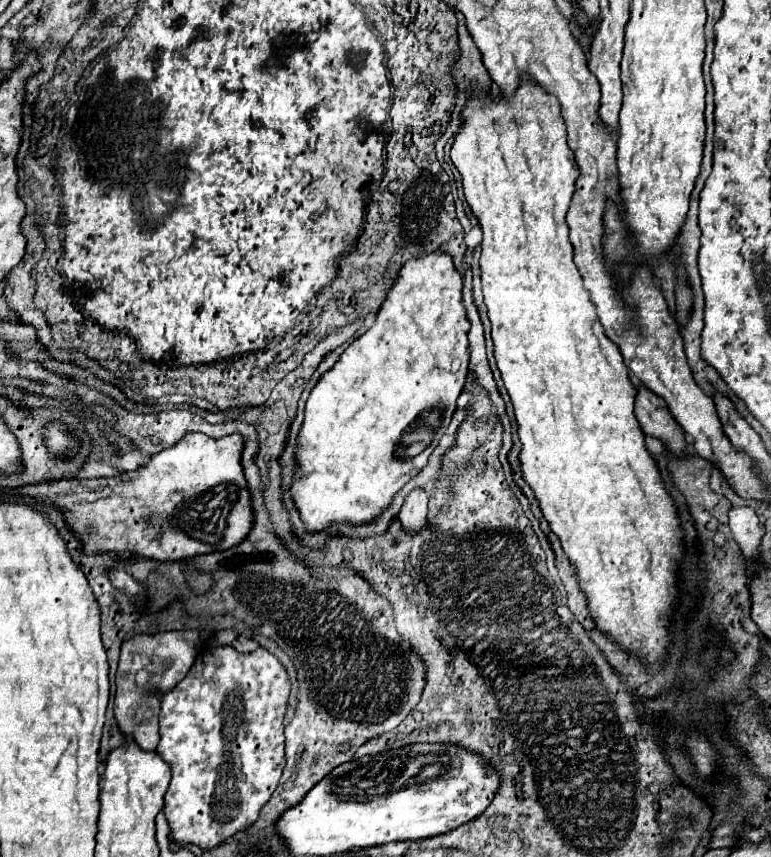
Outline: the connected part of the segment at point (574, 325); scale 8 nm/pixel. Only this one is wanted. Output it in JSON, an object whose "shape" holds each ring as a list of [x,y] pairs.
{"shape":[[[521,80],[517,92],[513,94],[513,100],[505,100],[503,96],[493,96],[491,92],[477,94],[477,96],[469,94],[467,106],[461,112],[461,120],[463,120],[461,130],[455,134],[453,148],[451,148],[451,162],[461,174],[465,198],[483,230],[481,260],[479,260],[481,284],[483,284],[487,314],[491,320],[491,338],[495,346],[497,368],[501,372],[503,384],[513,402],[513,412],[517,420],[517,434],[521,440],[521,452],[519,452],[521,476],[531,486],[539,502],[539,508],[543,512],[543,518],[549,522],[551,532],[561,540],[563,552],[567,554],[571,566],[575,568],[575,574],[579,578],[579,590],[587,596],[587,606],[597,624],[597,630],[609,636],[621,650],[633,654],[645,666],[647,672],[655,674],[659,672],[659,668],[663,668],[667,658],[667,646],[673,642],[669,634],[669,624],[671,624],[671,610],[679,596],[677,576],[679,576],[679,564],[683,560],[683,550],[685,550],[681,546],[683,532],[681,532],[681,520],[677,514],[675,500],[665,490],[659,468],[645,448],[645,434],[633,412],[637,388],[629,378],[629,368],[625,368],[625,360],[617,344],[613,344],[603,334],[601,324],[597,324],[597,310],[589,298],[589,292],[583,286],[581,272],[573,262],[573,246],[569,242],[569,228],[565,216],[571,204],[571,196],[575,192],[575,180],[579,178],[579,166],[573,158],[571,148],[567,146],[567,132],[565,132],[565,122],[561,120],[561,108],[557,100],[549,96],[549,92],[541,92],[541,88],[537,88],[537,84],[529,84],[529,80]]]}

